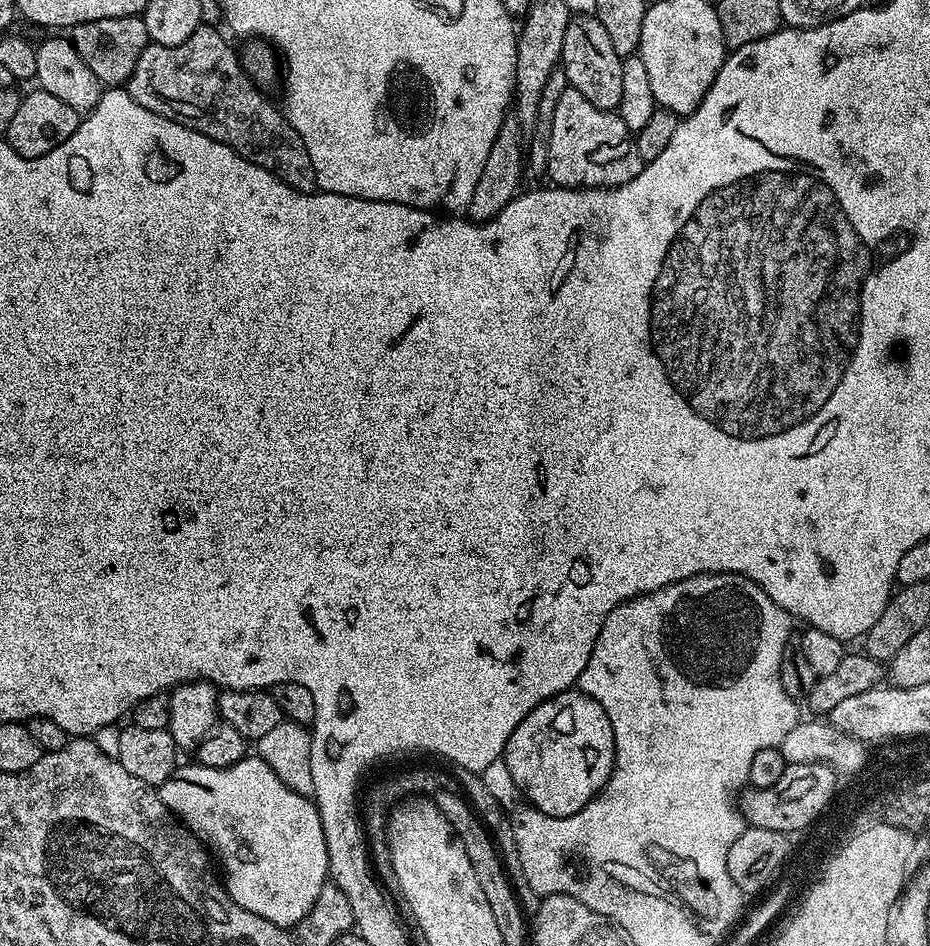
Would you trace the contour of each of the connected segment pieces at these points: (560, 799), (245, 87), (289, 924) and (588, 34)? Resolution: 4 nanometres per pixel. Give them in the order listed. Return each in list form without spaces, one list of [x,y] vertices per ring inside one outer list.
[[[569,690],[543,700],[510,734],[502,757],[525,800],[547,816],[573,816],[600,795],[616,765],[614,730],[606,710],[585,692]]]
[[[204,22],[178,46],[150,42],[128,79],[126,91],[130,98],[138,106],[154,110],[154,114],[162,114],[230,146],[230,150],[254,162],[254,166],[262,166],[262,170],[284,180],[294,190],[317,191],[314,166],[302,138],[288,125],[283,111],[260,93],[263,91],[245,72],[237,49],[228,45],[229,37],[221,32]]]
[[[252,754],[229,768],[207,768],[199,764],[199,762],[192,762],[189,768],[184,768],[184,766],[177,767],[172,776],[166,778],[164,784],[159,785],[158,791],[162,802],[172,811],[173,816],[185,828],[192,831],[201,844],[211,849],[218,864],[218,859],[220,859],[220,864],[224,867],[224,876],[222,872],[224,890],[235,904],[242,906],[242,910],[250,910],[250,914],[258,914],[258,918],[266,918],[266,922],[274,922],[278,926],[289,930],[295,929],[300,920],[311,912],[311,908],[318,900],[324,884],[329,883],[330,880],[328,855],[326,854],[326,834],[322,834],[322,818],[318,814],[315,803],[308,796],[295,793],[289,786],[286,786],[285,782],[278,778],[266,761],[260,759],[258,755]]]
[[[576,14],[569,19],[566,26],[566,38],[562,38],[562,54],[560,55],[559,67],[564,69],[568,79],[568,87],[578,90],[582,98],[588,99],[591,104],[598,106],[598,110],[614,112],[619,109],[622,102],[622,57],[618,50],[614,50],[614,45],[610,42],[610,37],[606,34],[606,29],[602,22],[594,14]]]

